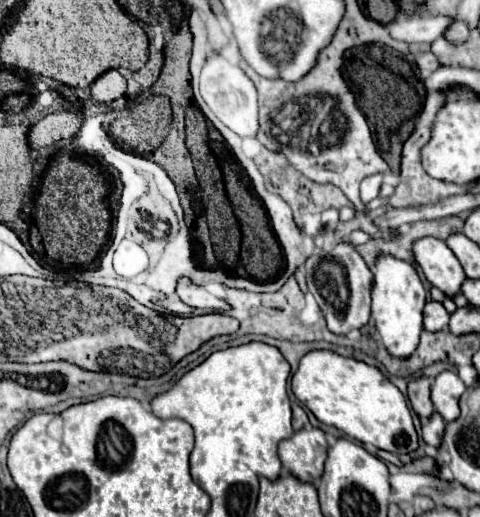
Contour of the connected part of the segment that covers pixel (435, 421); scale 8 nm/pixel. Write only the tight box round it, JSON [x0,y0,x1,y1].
[423,411,445,447]

